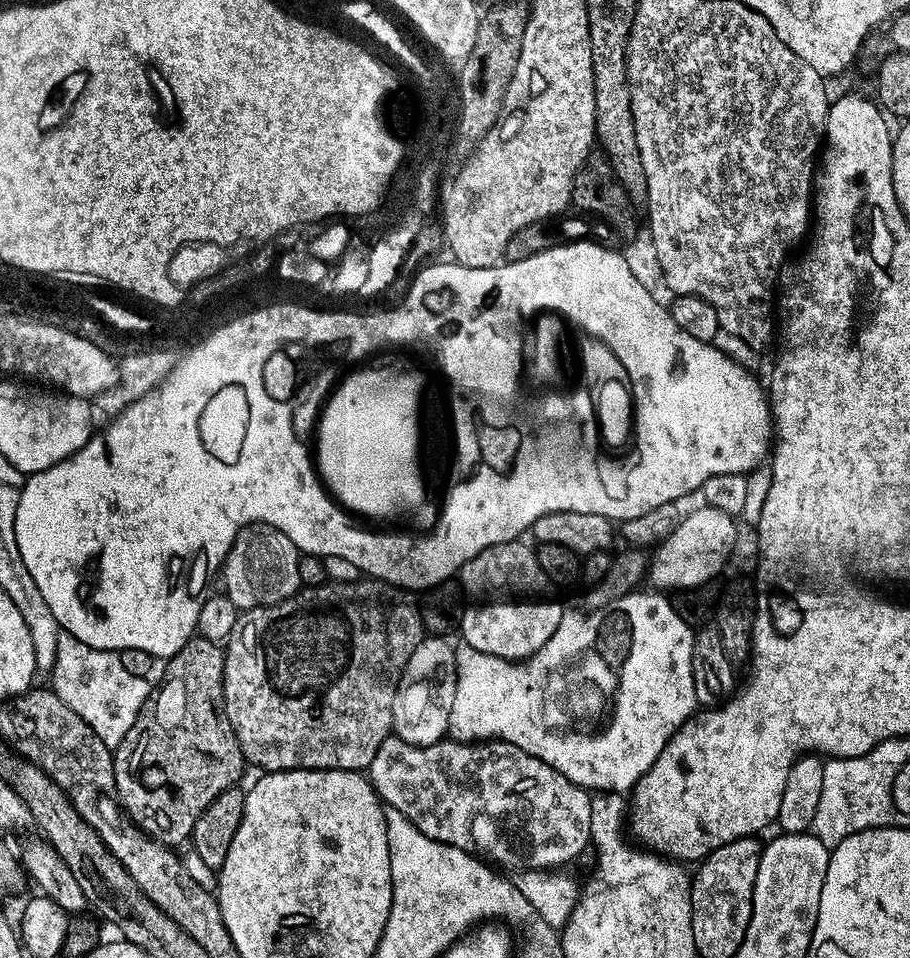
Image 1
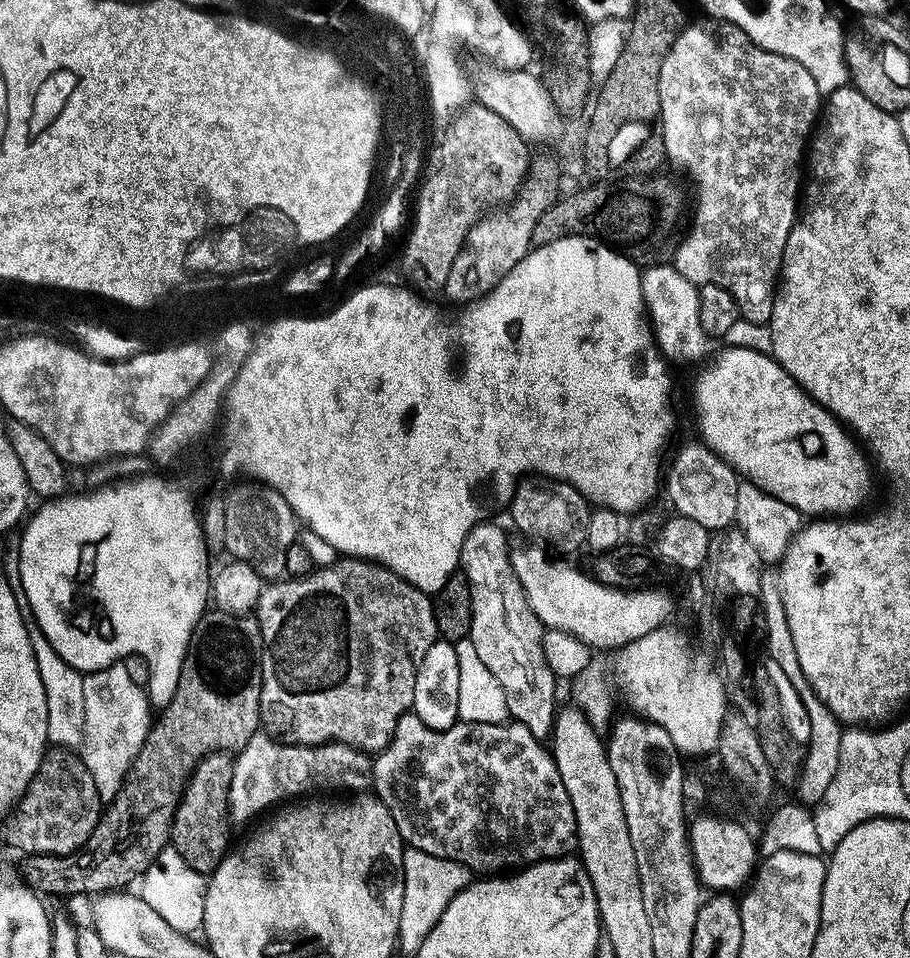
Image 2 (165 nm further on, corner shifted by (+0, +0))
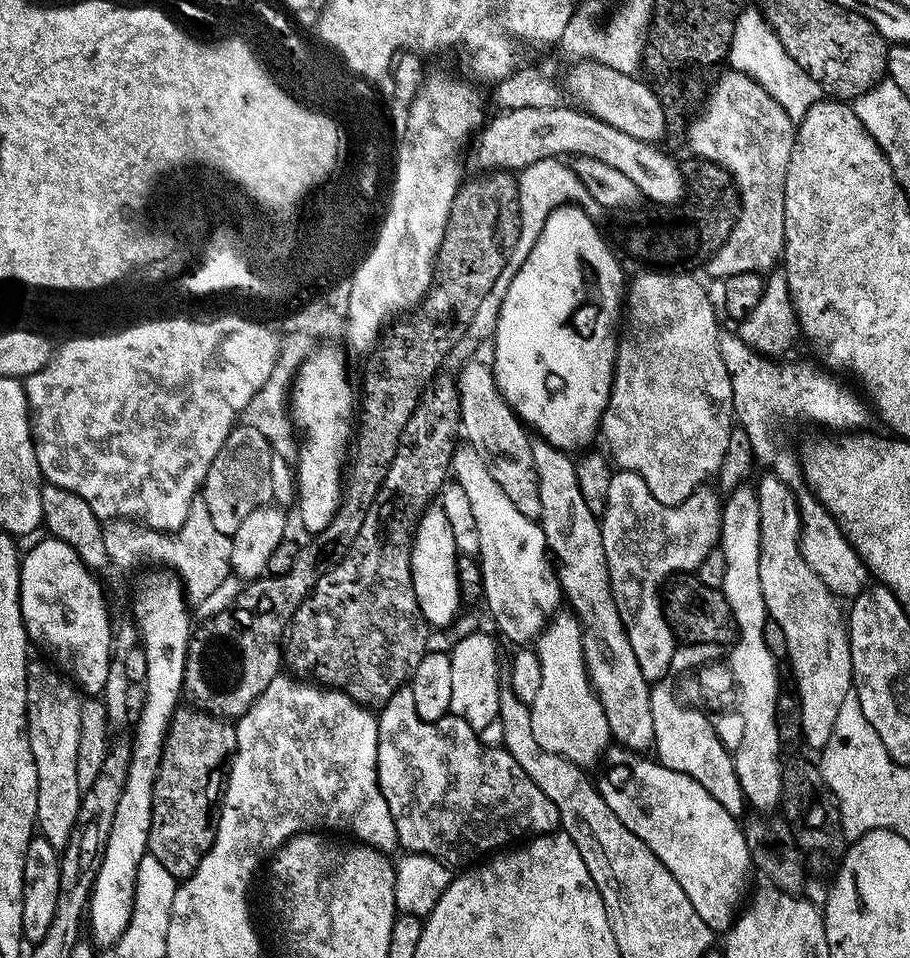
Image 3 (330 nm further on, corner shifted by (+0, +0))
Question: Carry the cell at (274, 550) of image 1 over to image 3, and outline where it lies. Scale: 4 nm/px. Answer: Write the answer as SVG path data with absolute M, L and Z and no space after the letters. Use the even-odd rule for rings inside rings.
M239 423L222 442L202 485L202 497L210 510L210 519L217 530L232 537L242 526L242 518L255 508L265 507L272 496L272 462L274 454L267 439L246 424Z

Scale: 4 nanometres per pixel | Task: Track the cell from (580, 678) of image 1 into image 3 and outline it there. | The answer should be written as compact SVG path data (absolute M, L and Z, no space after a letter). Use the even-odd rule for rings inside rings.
M472 632L450 648L450 706L451 715L462 718L471 728L483 730L497 723L500 715L500 664L496 661L496 644L484 632Z

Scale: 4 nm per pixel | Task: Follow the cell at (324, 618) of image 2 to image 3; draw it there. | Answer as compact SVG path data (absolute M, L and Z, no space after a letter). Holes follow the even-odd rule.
M441 370L427 381L426 387L421 391L420 400L416 404L416 408L408 415L406 426L400 435L400 441L396 447L394 458L390 462L390 466L386 470L384 480L380 484L379 490L376 492L376 498L364 514L362 522L362 530L358 530L358 538L354 538L354 546L350 546L350 550L346 550L346 554L336 565L326 574L322 574L318 578L316 585L312 587L312 592L298 606L298 610L292 616L290 631L287 633L286 639L282 644L282 660L285 665L288 664L293 673L300 678L311 677L315 683L326 687L335 688L347 694L351 700L357 704L365 706L383 706L390 697L400 688L405 687L411 681L414 670L418 670L418 662L422 662L424 653L429 651L428 632L430 633L430 625L425 622L422 610L418 606L418 598L414 594L414 578L412 577L412 538L416 521L424 514L426 507L433 501L433 498L444 487L450 476L450 465L452 463L452 450L454 441L452 438L457 437L457 428L460 424L460 406L459 391L456 388L457 377L448 370Z

